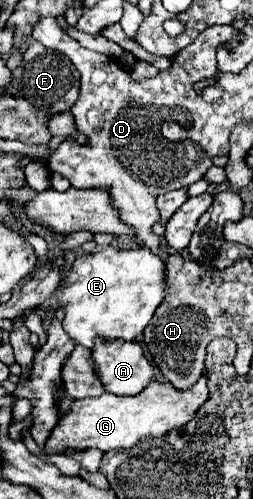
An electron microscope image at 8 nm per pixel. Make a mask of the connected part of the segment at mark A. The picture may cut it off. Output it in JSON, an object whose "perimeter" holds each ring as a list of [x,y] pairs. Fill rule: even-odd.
{"perimeter":[[[97,338],[91,356],[93,356],[93,360],[99,366],[99,376],[103,380],[105,390],[111,392],[111,394],[115,394],[115,396],[135,396],[149,382],[155,380],[153,366],[145,358],[143,348],[137,342],[103,342],[101,338]]]}

